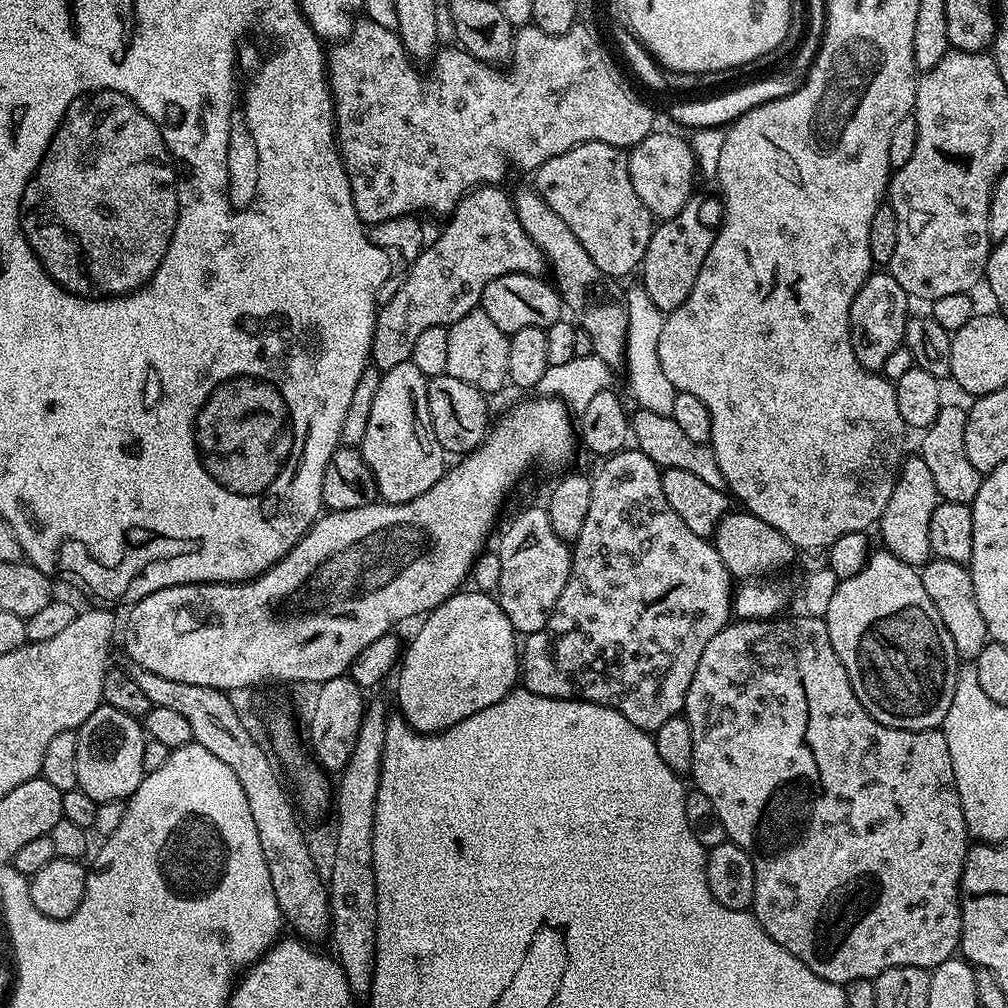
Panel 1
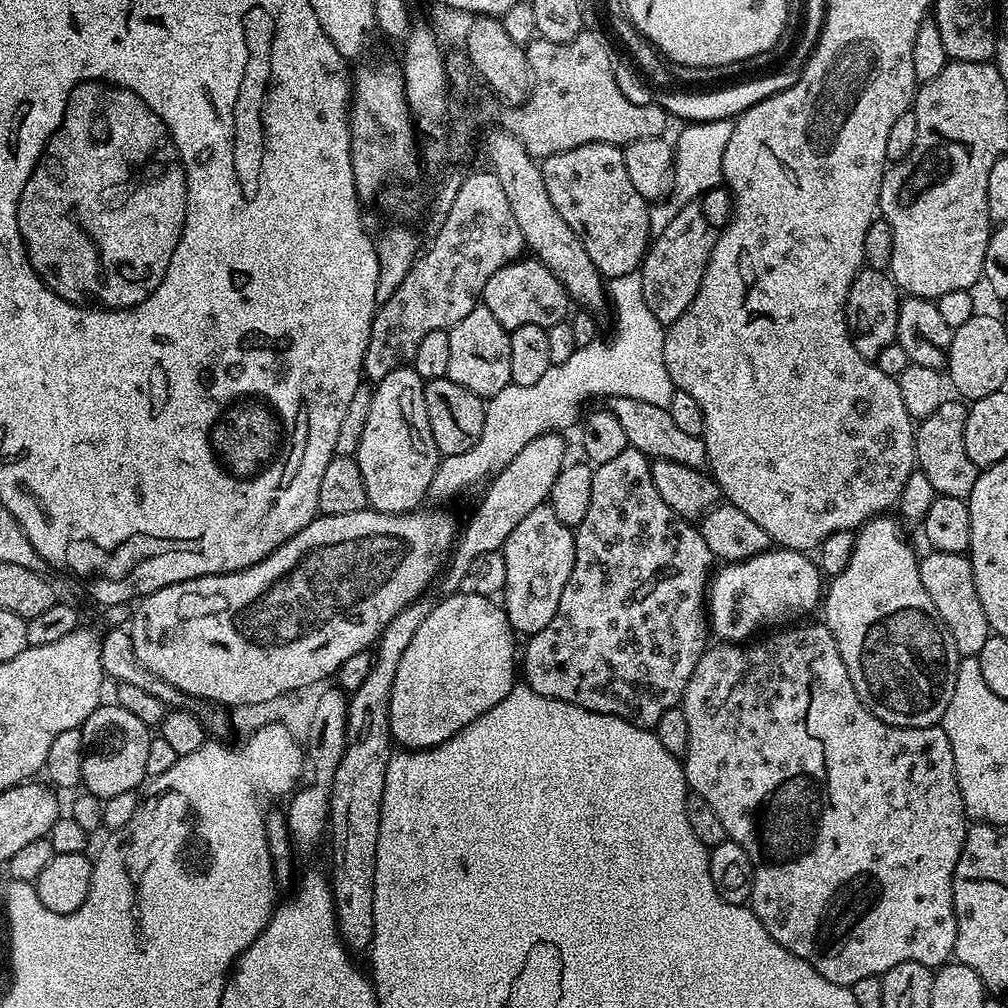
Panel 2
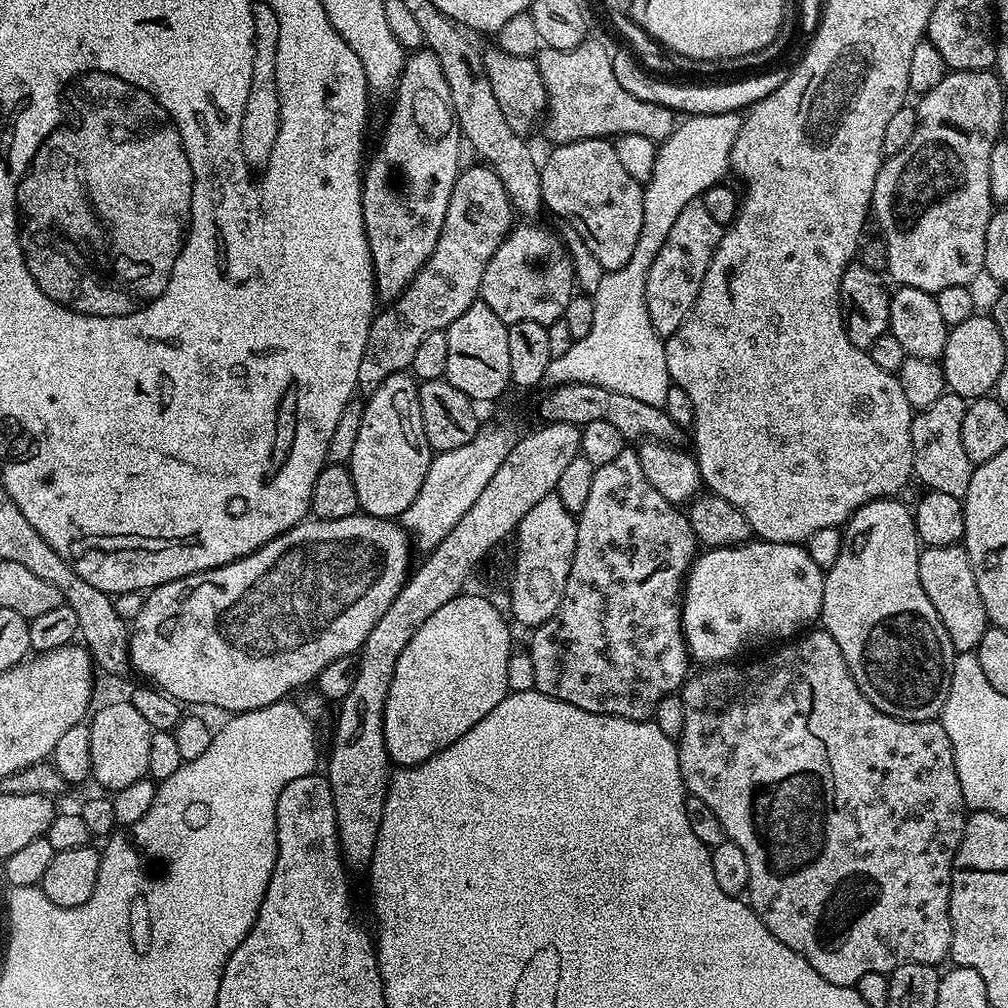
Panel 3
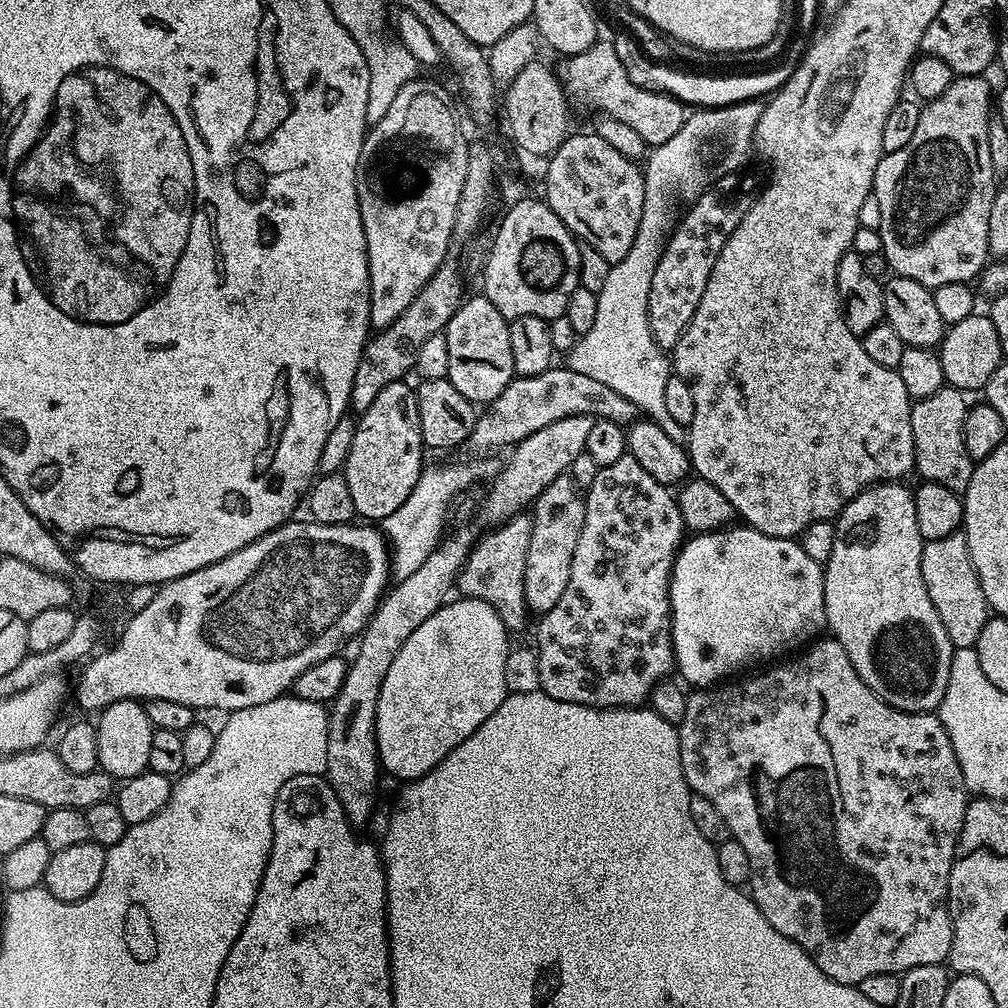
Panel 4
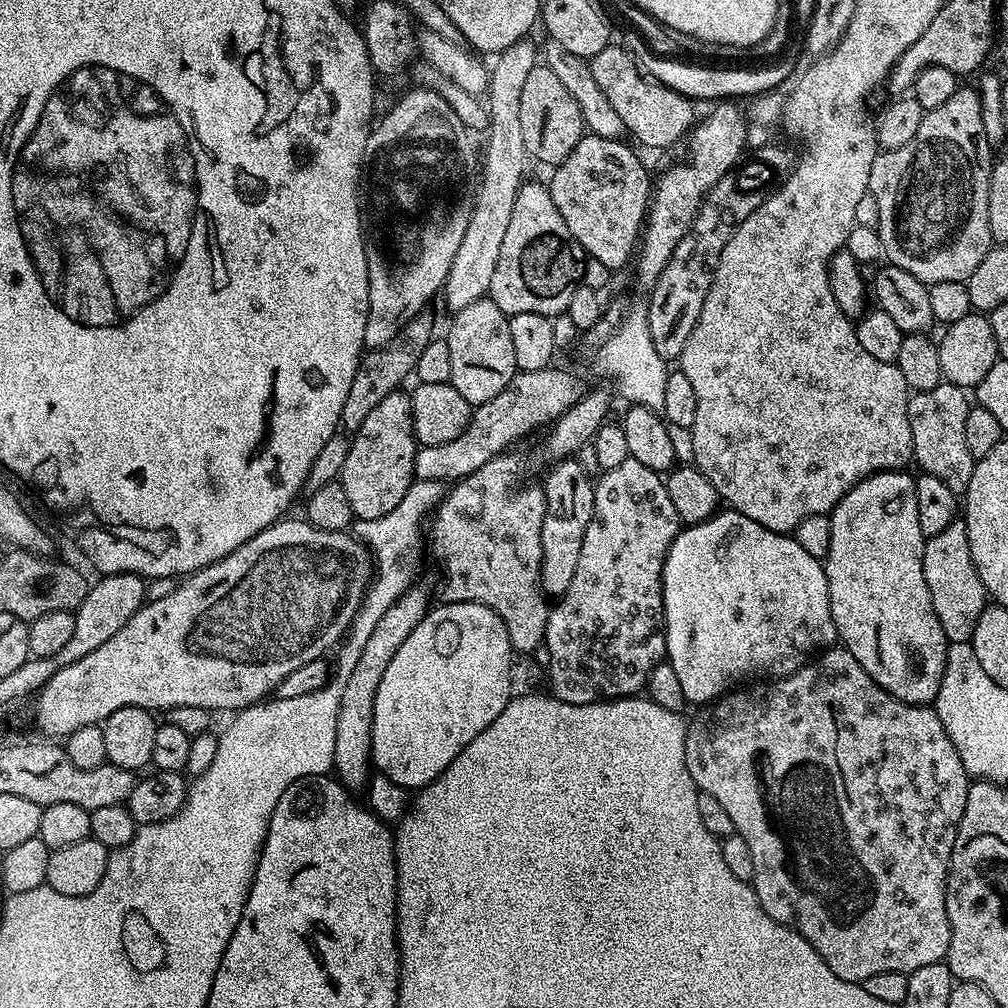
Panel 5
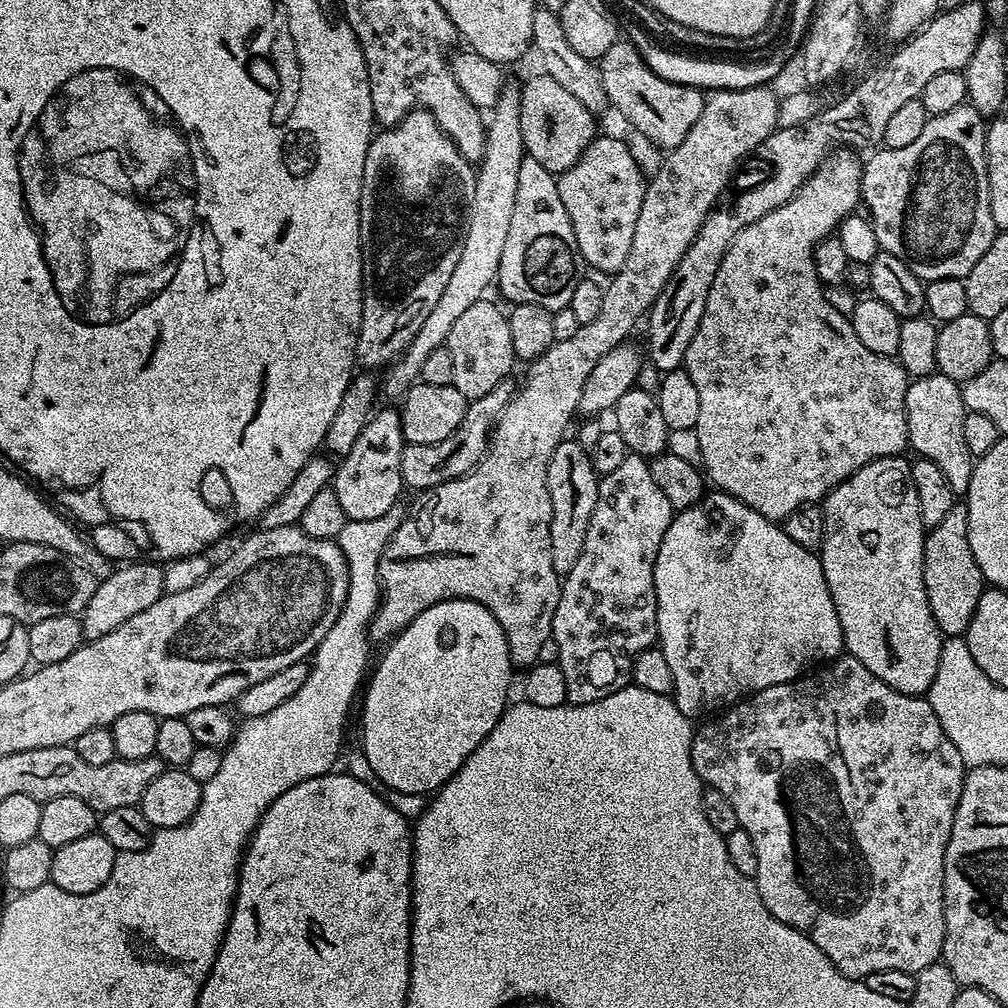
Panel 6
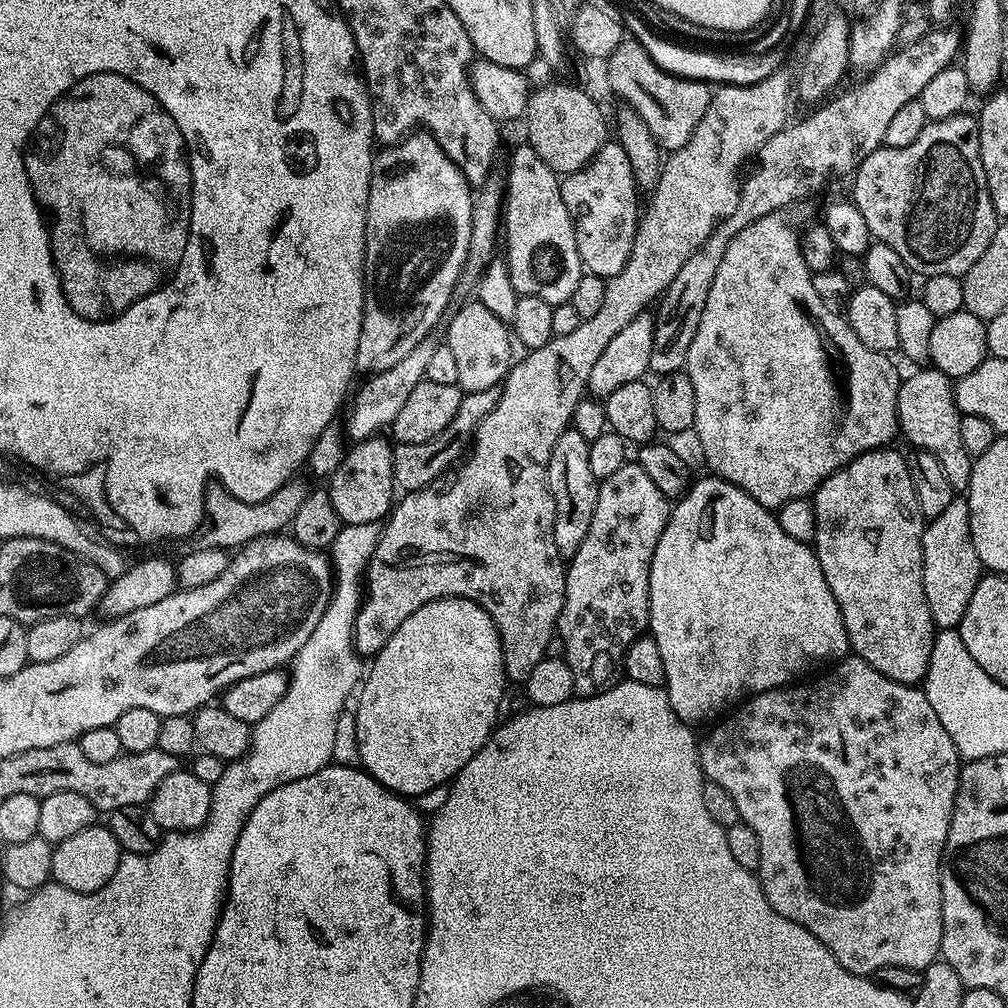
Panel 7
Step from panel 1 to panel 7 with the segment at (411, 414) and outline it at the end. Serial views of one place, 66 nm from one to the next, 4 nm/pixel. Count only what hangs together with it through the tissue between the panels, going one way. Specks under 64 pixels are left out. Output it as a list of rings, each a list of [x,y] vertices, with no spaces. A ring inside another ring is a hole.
[[[377,434],[368,440],[353,443],[344,453],[342,466],[338,466],[338,470],[334,470],[334,474],[327,481],[326,491],[330,502],[334,502],[334,510],[341,525],[374,524],[383,521],[392,510],[392,492],[396,488],[393,445],[383,438],[383,435]]]

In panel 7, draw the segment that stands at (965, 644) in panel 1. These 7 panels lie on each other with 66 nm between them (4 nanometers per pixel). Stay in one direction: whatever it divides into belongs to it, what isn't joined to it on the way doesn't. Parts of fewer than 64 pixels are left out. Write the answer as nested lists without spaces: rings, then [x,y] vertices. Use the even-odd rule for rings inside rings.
[[[960,494],[953,495],[950,506],[946,506],[942,514],[931,517],[925,523],[920,541],[922,542],[922,586],[926,594],[926,602],[930,606],[932,623],[940,630],[959,629],[962,614],[966,614],[966,606],[970,606],[974,586],[978,586],[982,575],[978,550],[974,550],[974,542],[970,534],[970,506],[967,499]]]

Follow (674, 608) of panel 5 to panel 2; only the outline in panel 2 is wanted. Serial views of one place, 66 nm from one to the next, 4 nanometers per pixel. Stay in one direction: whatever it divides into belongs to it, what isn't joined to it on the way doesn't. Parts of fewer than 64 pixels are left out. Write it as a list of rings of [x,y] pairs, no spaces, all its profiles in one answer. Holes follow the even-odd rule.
[[[776,546],[745,560],[725,563],[724,569],[711,577],[706,593],[711,635],[720,642],[744,642],[765,630],[799,621],[804,618],[799,616],[815,608],[817,611],[822,600],[822,573],[817,561],[808,559],[812,558],[805,553]]]

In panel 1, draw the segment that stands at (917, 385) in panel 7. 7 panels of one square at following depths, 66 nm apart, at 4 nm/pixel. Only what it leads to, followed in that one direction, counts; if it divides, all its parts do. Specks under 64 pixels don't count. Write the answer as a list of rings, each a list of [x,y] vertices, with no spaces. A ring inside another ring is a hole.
[[[945,403],[938,410],[938,418],[928,428],[923,429],[918,454],[922,462],[930,469],[934,477],[936,495],[941,501],[949,500],[959,504],[971,505],[972,500],[978,494],[982,473],[974,470],[970,458],[966,458],[966,418],[968,408],[960,404]]]

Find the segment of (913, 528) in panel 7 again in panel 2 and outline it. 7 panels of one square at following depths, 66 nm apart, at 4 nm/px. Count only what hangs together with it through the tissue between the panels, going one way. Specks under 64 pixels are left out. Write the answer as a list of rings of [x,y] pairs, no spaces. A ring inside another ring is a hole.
[[[881,514],[860,525],[855,533],[856,549],[852,552],[850,562],[842,570],[842,574],[831,577],[829,586],[822,596],[822,612],[824,608],[823,623],[828,625],[832,632],[834,642],[838,646],[838,654],[842,654],[842,662],[846,662],[846,670],[850,674],[850,682],[854,682],[854,690],[858,698],[867,708],[873,712],[882,722],[890,726],[902,726],[903,728],[930,728],[939,725],[943,721],[946,710],[950,706],[950,698],[954,695],[954,682],[956,671],[960,665],[961,656],[956,653],[954,638],[950,638],[950,630],[942,622],[938,610],[934,610],[934,602],[930,602],[930,594],[926,594],[926,586],[922,586],[920,577],[920,562],[917,553],[912,553],[910,545],[904,541],[904,532],[900,529],[899,519],[891,520],[891,515]]]

